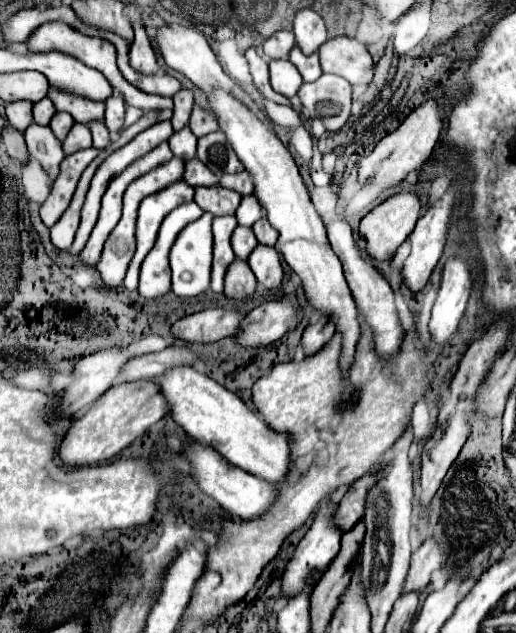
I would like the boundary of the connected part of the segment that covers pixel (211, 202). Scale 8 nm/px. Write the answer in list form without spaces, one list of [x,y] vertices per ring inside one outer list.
[[[222,185],[196,187],[194,201],[212,215],[232,215],[240,205],[240,195]]]

